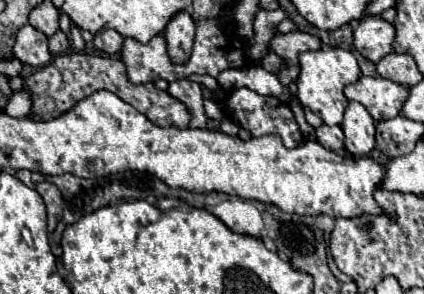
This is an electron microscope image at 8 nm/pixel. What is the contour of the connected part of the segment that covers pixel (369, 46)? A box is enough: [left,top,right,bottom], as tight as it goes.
[355,16,395,64]

